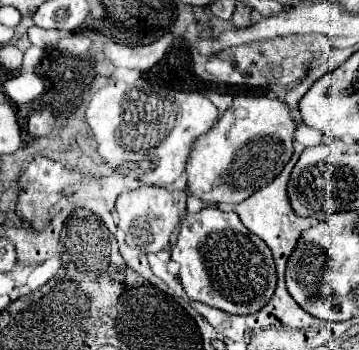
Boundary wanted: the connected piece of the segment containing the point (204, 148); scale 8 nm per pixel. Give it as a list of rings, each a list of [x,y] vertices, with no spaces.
[[[268,95],[234,97],[234,103],[224,111],[224,115],[218,119],[218,123],[208,133],[198,137],[198,141],[194,143],[188,163],[186,163],[188,189],[194,195],[198,195],[202,201],[214,203],[214,205],[240,203],[240,201],[248,199],[260,187],[266,187],[268,183],[272,183],[280,175],[284,165],[290,161],[290,157],[294,155],[292,141],[294,141],[296,127],[298,127],[298,123],[292,117],[290,107],[276,97],[268,97]]]

